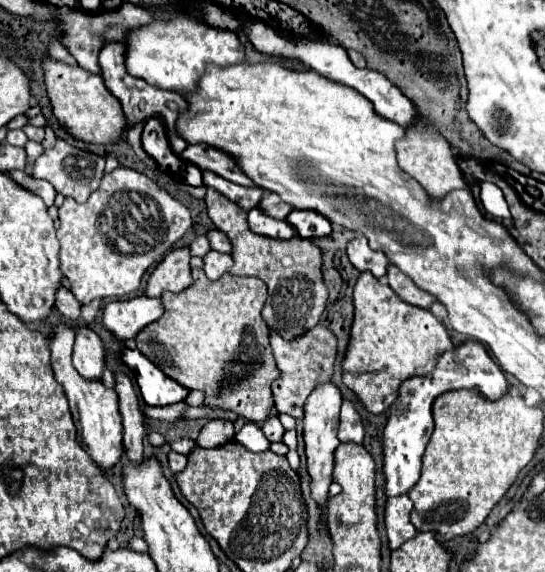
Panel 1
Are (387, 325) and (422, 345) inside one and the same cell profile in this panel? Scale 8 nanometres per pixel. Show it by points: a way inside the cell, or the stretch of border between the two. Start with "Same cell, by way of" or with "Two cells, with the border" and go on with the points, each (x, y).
Same cell, by way of (418, 341)

